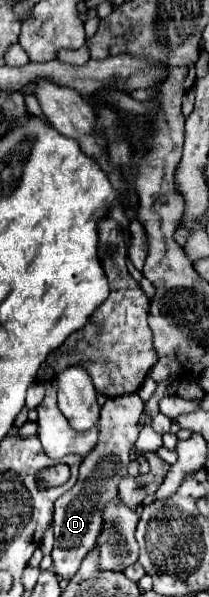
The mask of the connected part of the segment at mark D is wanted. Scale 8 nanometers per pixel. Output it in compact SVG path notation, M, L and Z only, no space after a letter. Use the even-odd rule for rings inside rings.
M139 395L129 397L115 397L107 399L107 403L101 407L101 419L99 419L99 441L95 449L85 455L79 479L73 489L69 489L65 495L59 497L55 503L55 549L53 549L53 567L55 573L63 579L73 577L73 573L79 569L83 557L93 549L97 537L103 529L103 511L105 505L113 499L117 499L117 485L121 479L129 477L129 463L131 463L131 449L139 435L139 417L143 413L143 401Z

